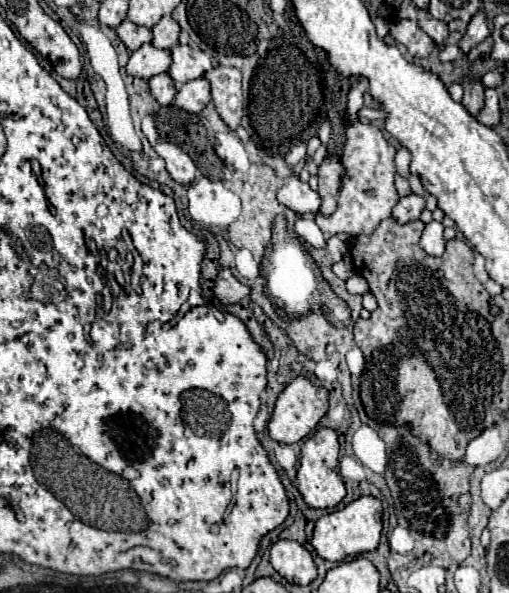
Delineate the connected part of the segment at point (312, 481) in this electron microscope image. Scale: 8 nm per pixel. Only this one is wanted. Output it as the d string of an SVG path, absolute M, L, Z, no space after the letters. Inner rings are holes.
M318 428L316 434L312 434L302 446L300 468L296 472L296 486L310 508L334 508L346 496L344 482L338 476L338 450L338 436L332 428Z

